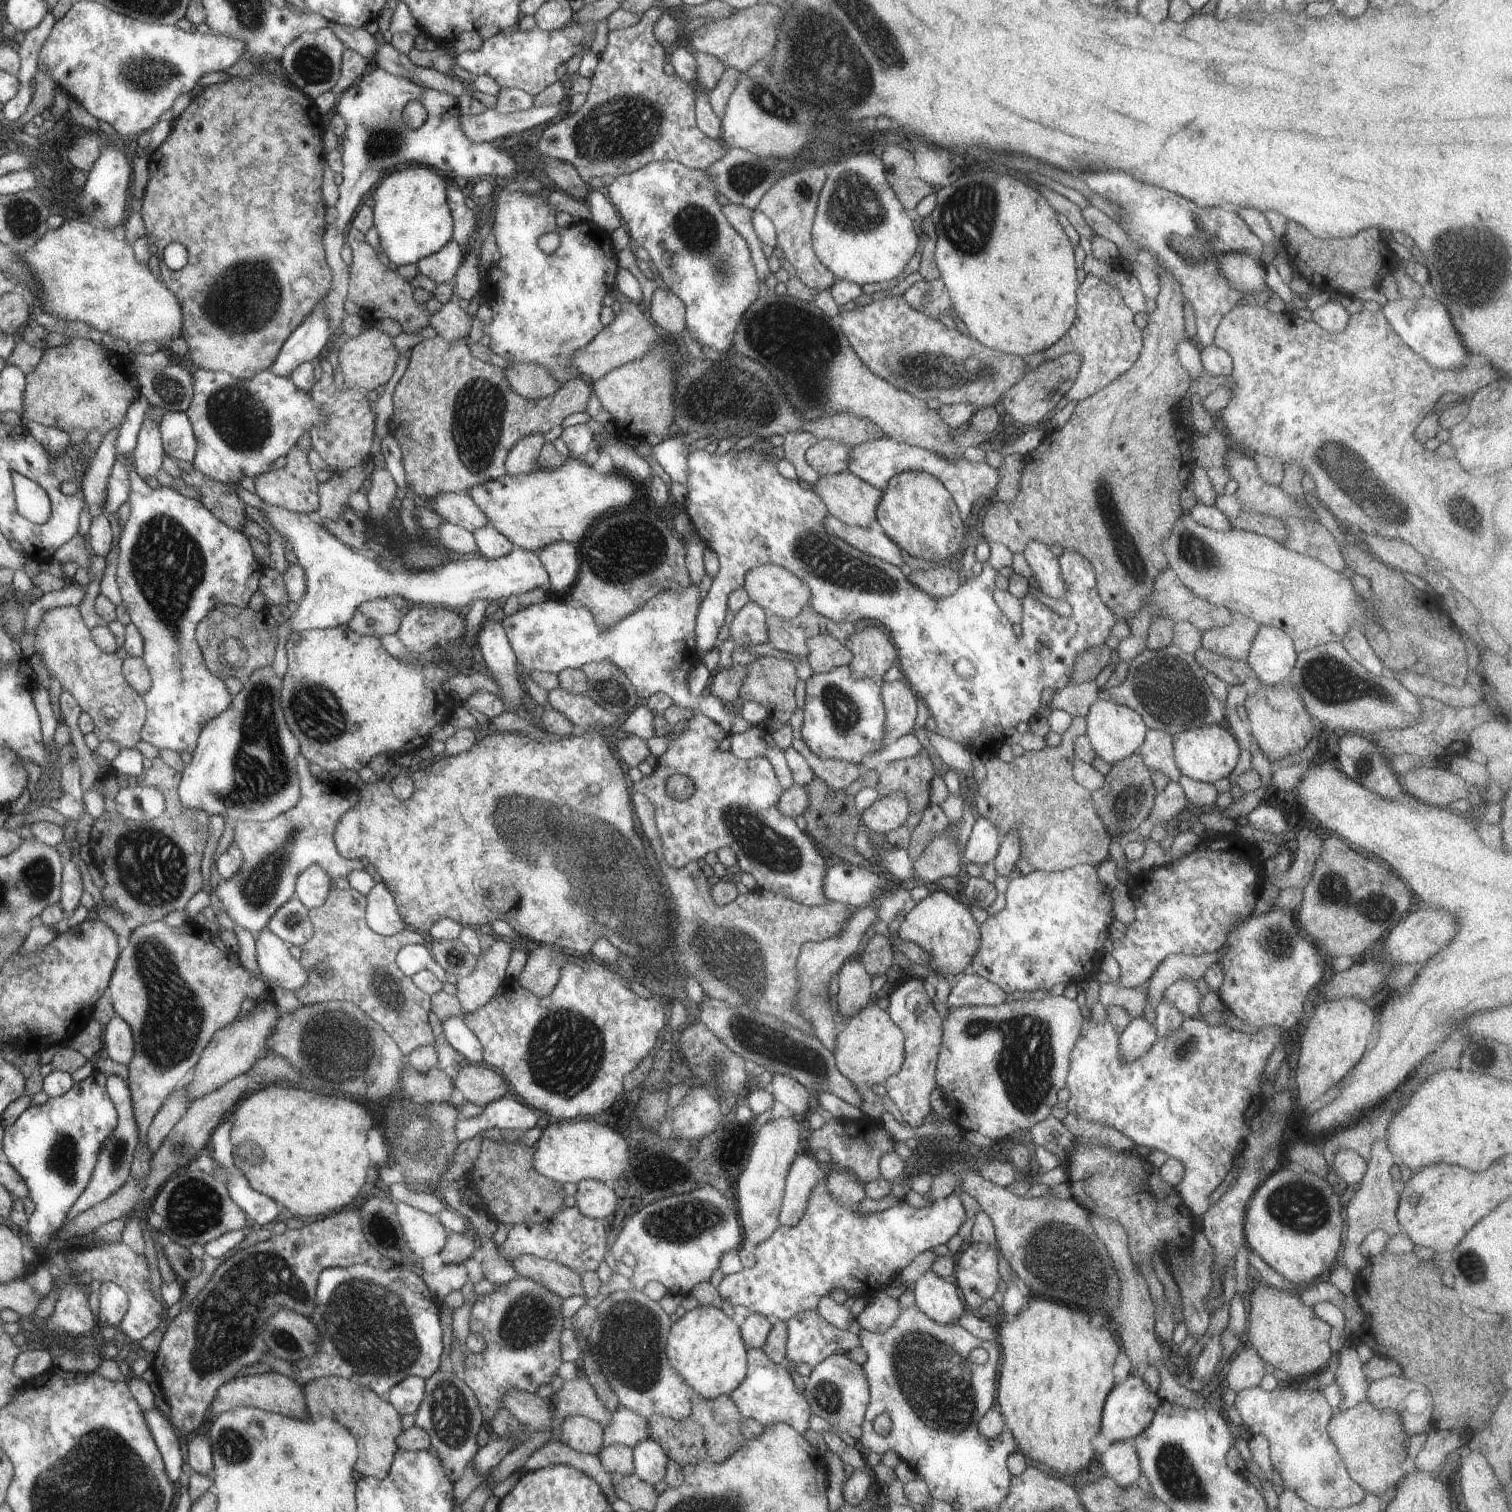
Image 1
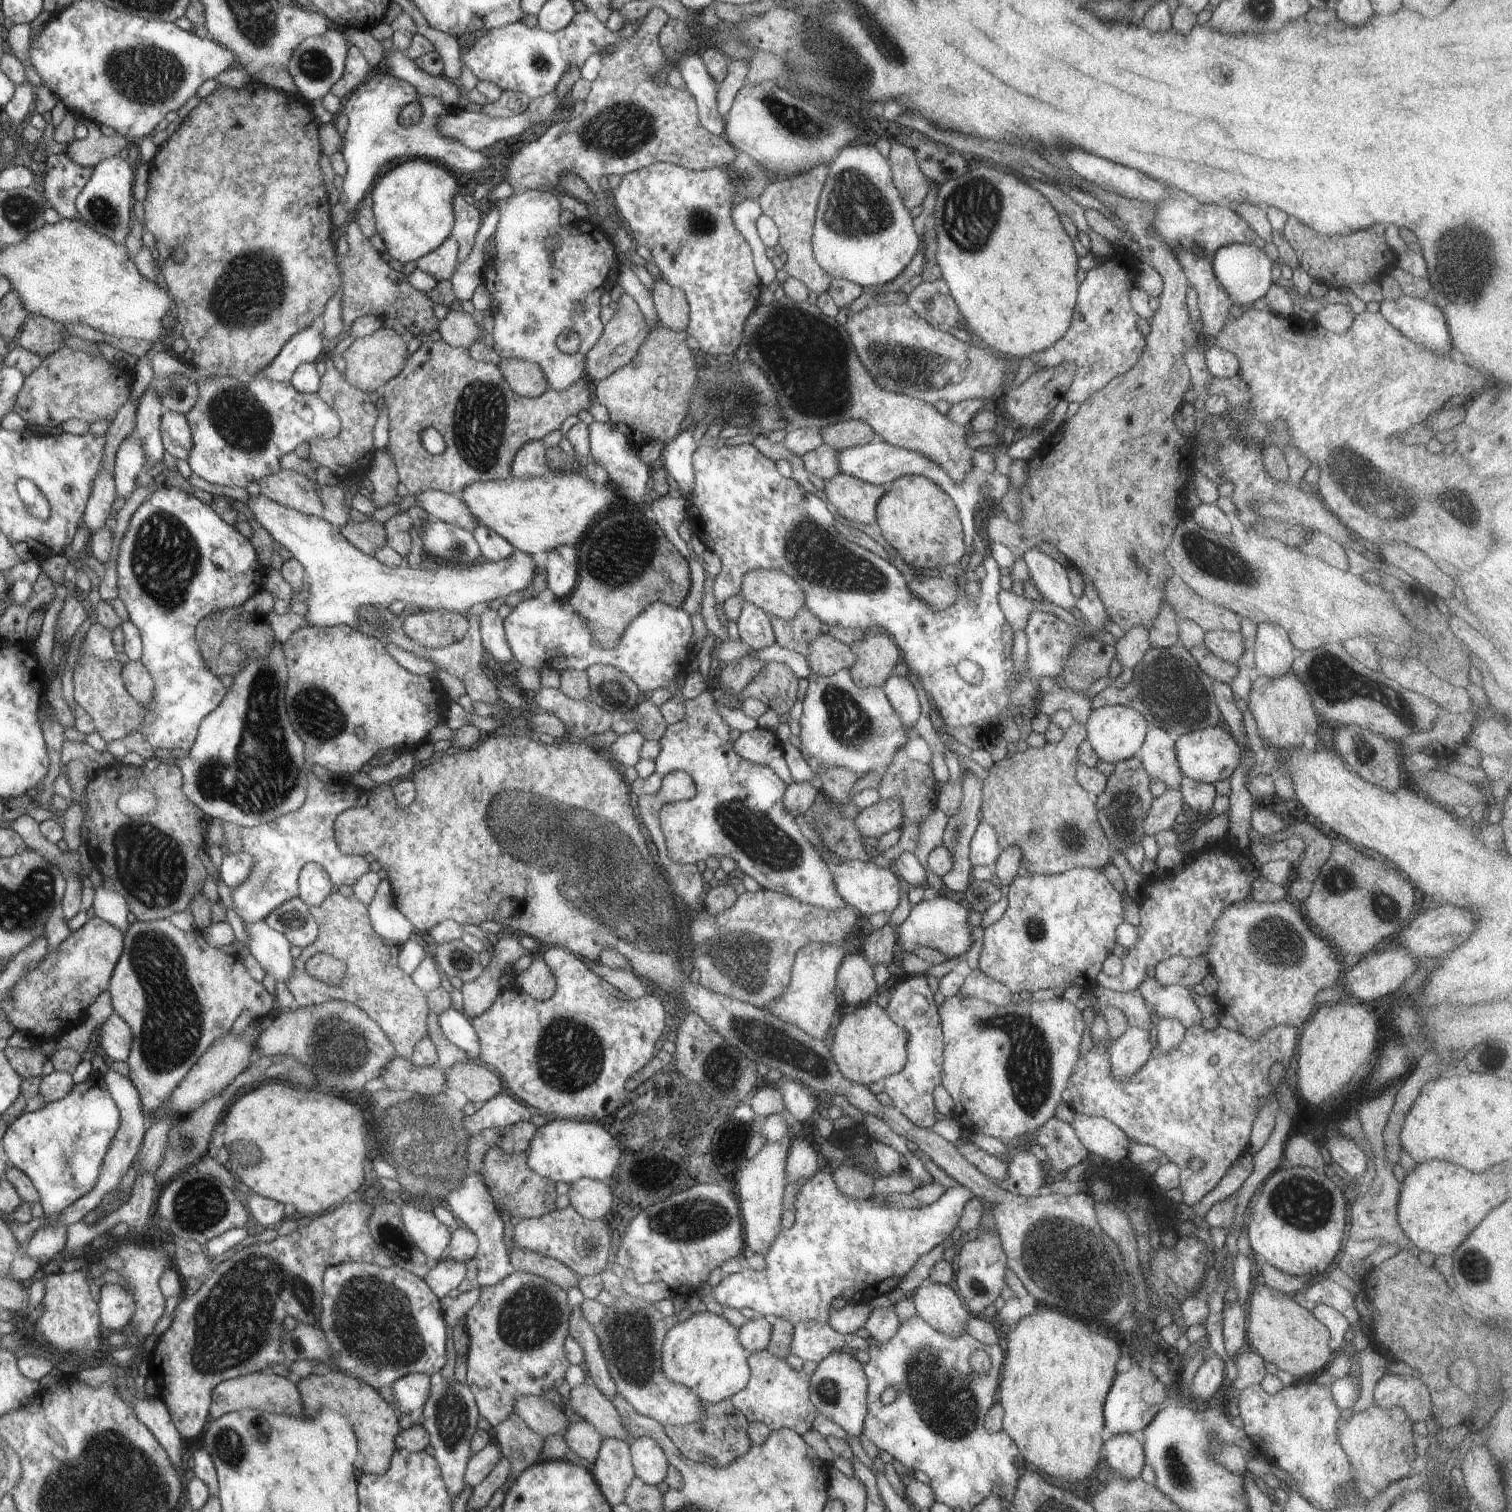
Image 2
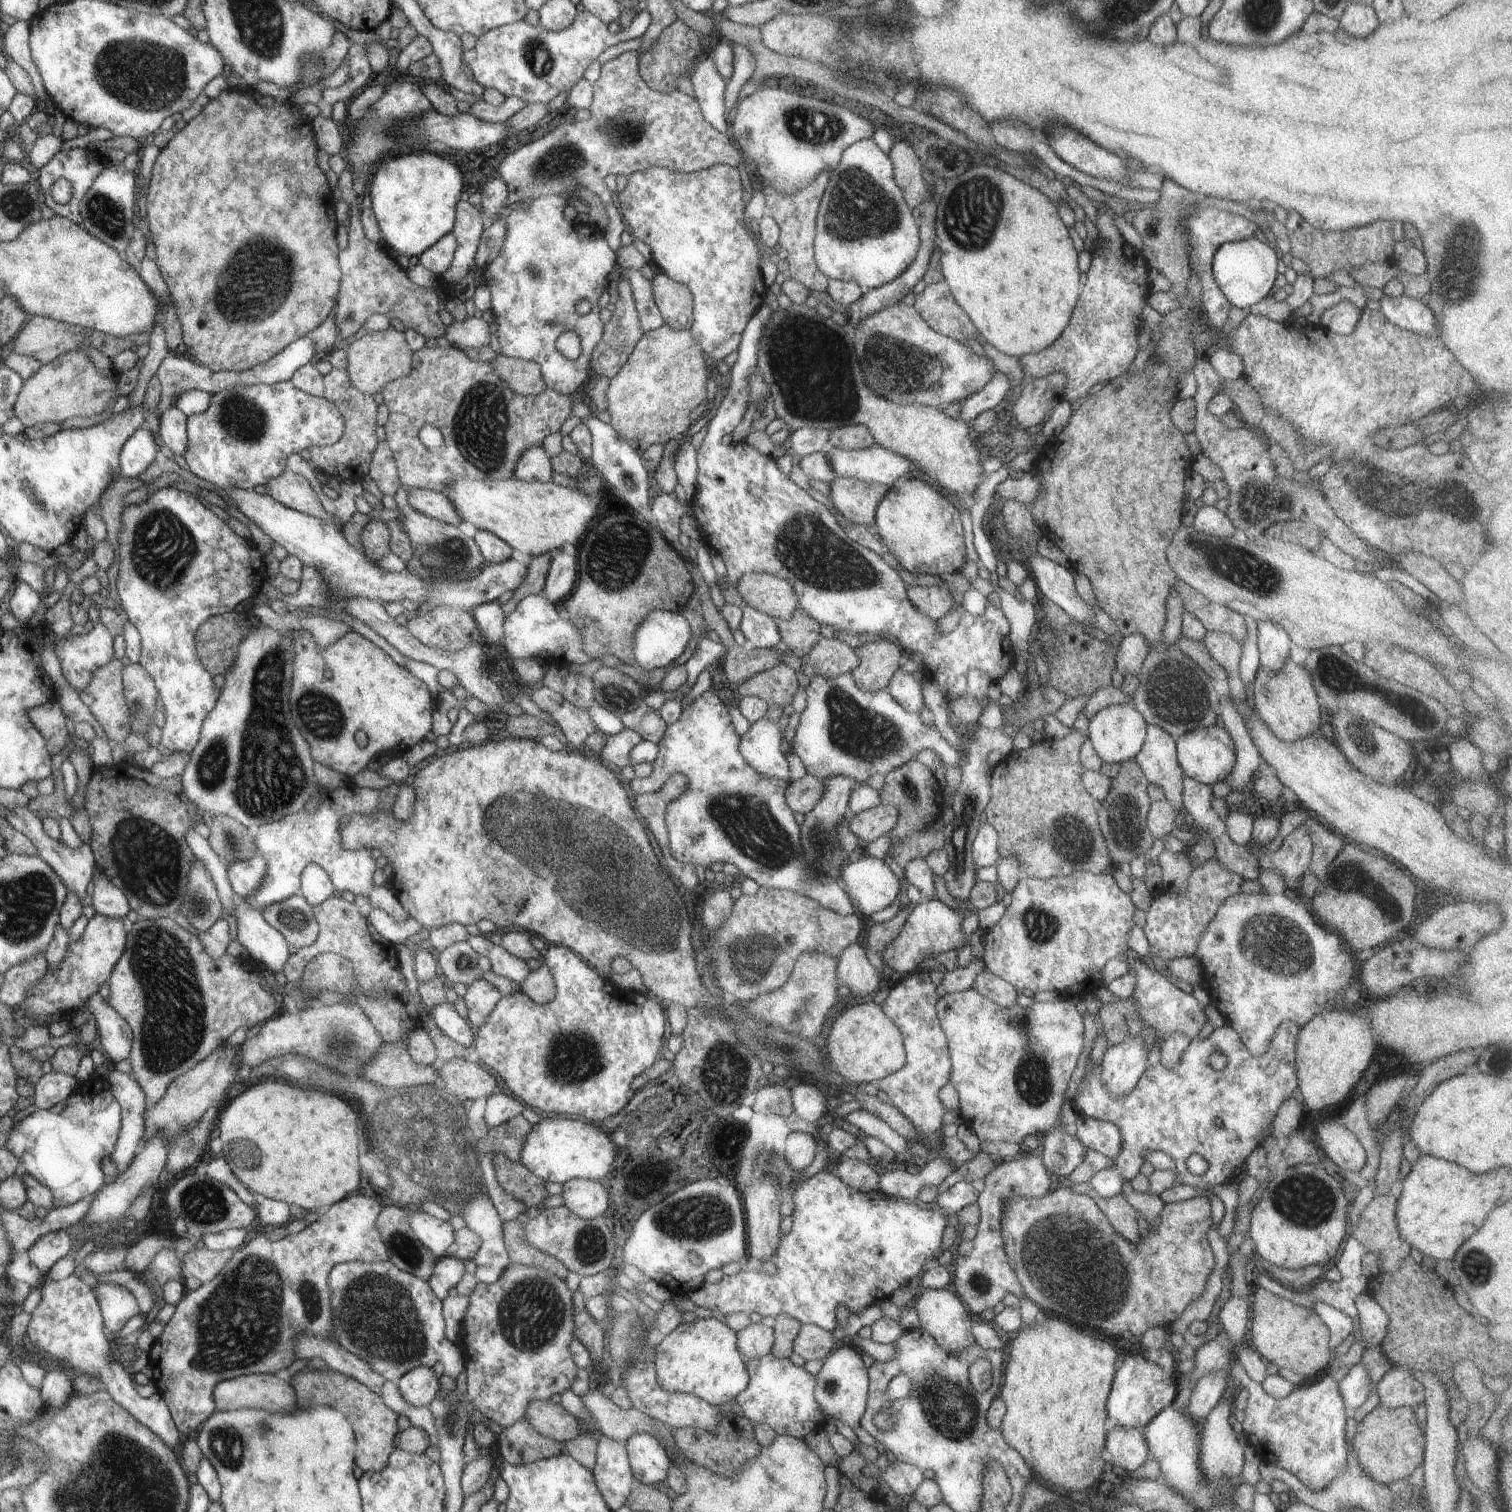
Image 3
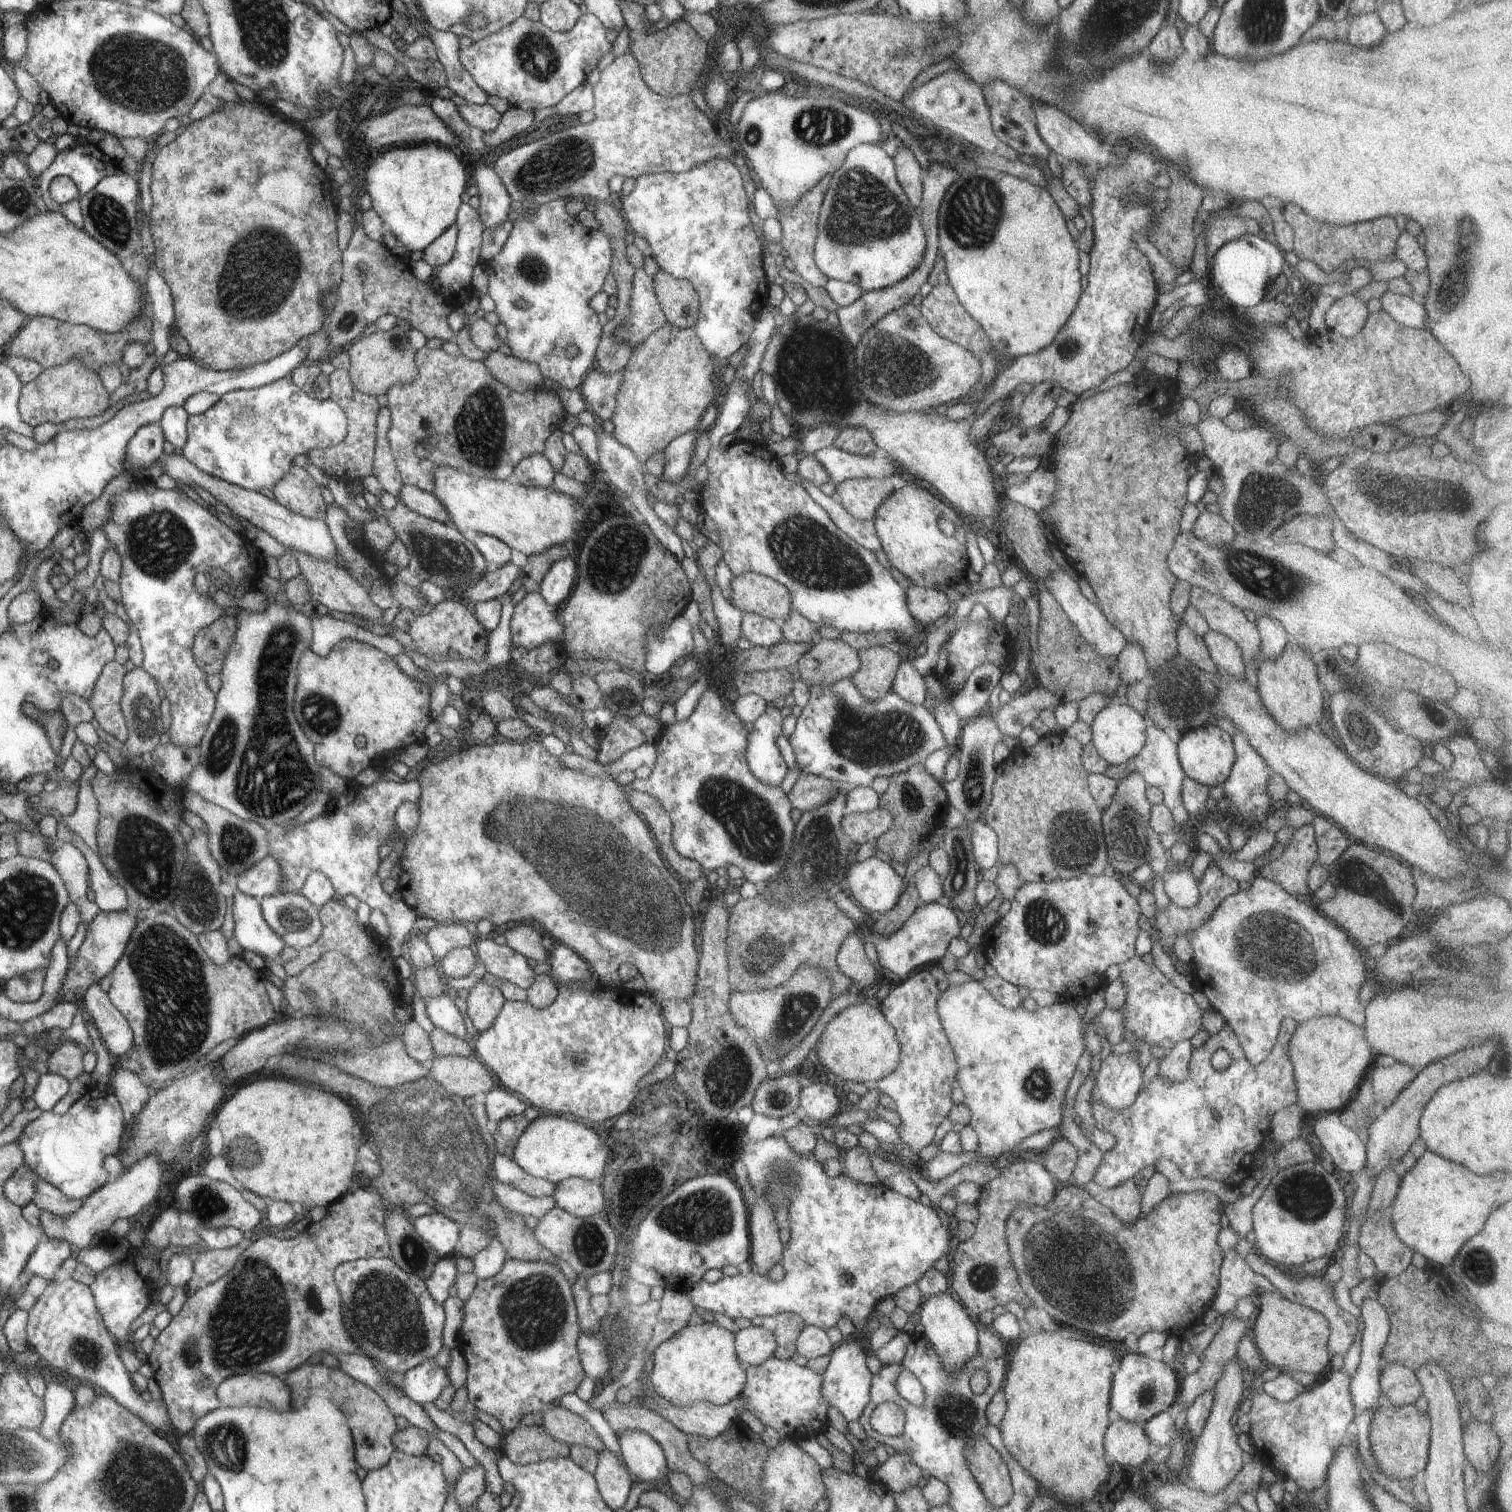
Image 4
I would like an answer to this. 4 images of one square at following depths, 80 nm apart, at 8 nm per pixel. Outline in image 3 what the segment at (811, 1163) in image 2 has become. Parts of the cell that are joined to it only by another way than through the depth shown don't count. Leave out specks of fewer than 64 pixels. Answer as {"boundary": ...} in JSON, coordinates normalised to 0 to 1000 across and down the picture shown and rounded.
{"boundary":[[[523,749],[520,753],[519,766],[525,775],[530,775],[540,765],[540,753],[532,749]]]}

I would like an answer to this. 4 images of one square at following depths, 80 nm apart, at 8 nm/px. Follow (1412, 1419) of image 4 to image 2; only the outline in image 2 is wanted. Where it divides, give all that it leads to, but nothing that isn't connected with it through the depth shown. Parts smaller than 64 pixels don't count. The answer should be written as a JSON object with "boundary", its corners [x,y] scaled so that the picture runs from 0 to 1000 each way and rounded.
{"boundary":[[[910,930],[901,934],[892,935],[885,940],[885,952],[897,973],[896,980],[907,987],[917,985],[921,980],[932,977],[937,966],[935,942],[927,931]]]}

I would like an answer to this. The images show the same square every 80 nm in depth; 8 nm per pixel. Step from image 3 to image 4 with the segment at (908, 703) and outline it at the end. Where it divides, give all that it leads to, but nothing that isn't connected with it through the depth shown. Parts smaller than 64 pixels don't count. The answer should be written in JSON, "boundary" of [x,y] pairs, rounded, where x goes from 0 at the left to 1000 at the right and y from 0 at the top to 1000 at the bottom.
{"boundary":[[[601,431],[597,435],[591,450],[590,458],[603,466],[608,466],[611,466],[613,462],[612,447],[603,440],[603,434]]]}

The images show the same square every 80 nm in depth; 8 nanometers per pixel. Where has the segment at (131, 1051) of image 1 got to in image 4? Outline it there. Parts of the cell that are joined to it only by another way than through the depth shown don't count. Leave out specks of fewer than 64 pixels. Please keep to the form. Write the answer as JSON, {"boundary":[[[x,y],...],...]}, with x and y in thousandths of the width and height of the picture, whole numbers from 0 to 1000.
{"boundary":[[[66,650],[60,651],[55,659],[56,667],[66,683],[68,690],[71,692],[74,700],[81,700],[87,694],[89,689],[88,681],[83,673],[74,664]]]}

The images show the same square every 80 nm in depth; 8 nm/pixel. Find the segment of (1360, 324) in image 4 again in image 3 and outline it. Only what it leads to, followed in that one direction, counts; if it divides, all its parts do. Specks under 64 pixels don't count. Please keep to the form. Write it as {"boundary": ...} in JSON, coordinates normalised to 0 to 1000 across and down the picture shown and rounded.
{"boundary":[[[887,199],[879,204],[874,205],[873,213],[880,220],[893,222],[900,208],[901,205],[894,199]]]}

